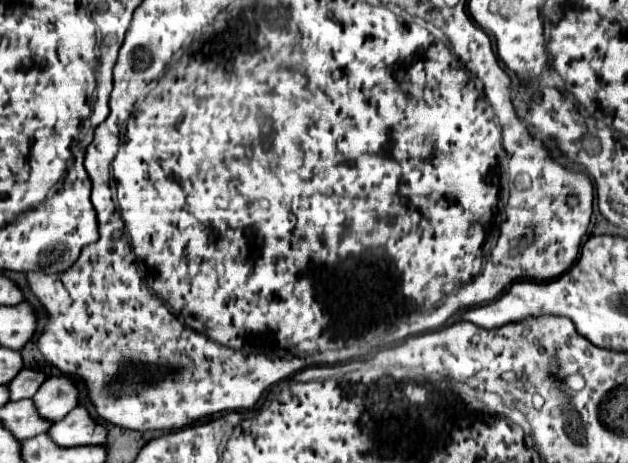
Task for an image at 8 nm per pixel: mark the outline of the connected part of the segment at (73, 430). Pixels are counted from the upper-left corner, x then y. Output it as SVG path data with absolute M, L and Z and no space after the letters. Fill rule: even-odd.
M78 405L62 421L52 425L50 435L62 447L102 445L108 439L108 429L104 423L94 421L84 405Z

